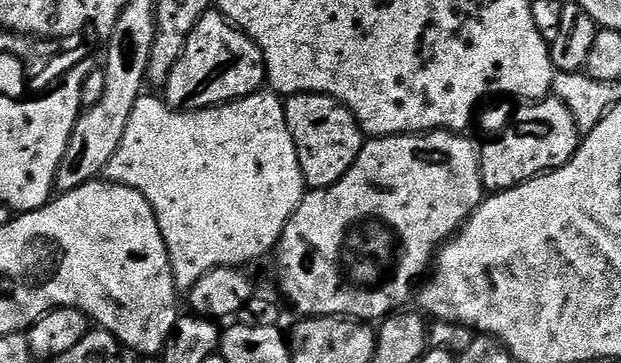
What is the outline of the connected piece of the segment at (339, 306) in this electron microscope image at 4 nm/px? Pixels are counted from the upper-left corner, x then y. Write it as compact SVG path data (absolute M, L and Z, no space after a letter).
M438 130L420 134L402 134L400 136L379 136L369 138L362 143L357 161L343 174L343 178L330 188L314 188L306 191L301 205L287 222L280 240L277 242L275 257L277 268L281 271L281 292L289 299L289 304L301 318L311 316L343 316L362 322L377 322L382 318L404 309L409 299L414 299L417 279L430 271L442 244L452 240L461 231L469 215L481 205L487 189L481 182L481 158L478 145L468 140L468 135Z

